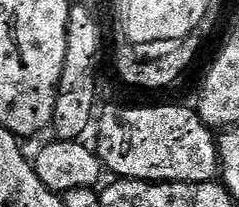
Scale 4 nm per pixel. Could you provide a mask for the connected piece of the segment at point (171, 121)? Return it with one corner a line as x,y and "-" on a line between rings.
112,104
98,116
102,164
116,178
126,180
185,180
188,184
215,181
220,168
218,140
200,119
199,111
180,104
156,104
153,108
127,108

